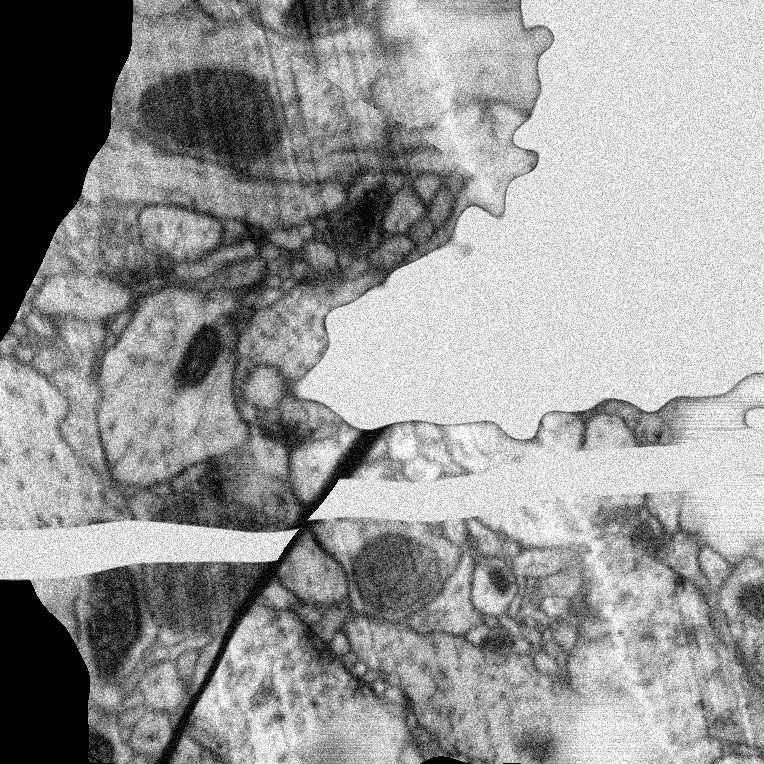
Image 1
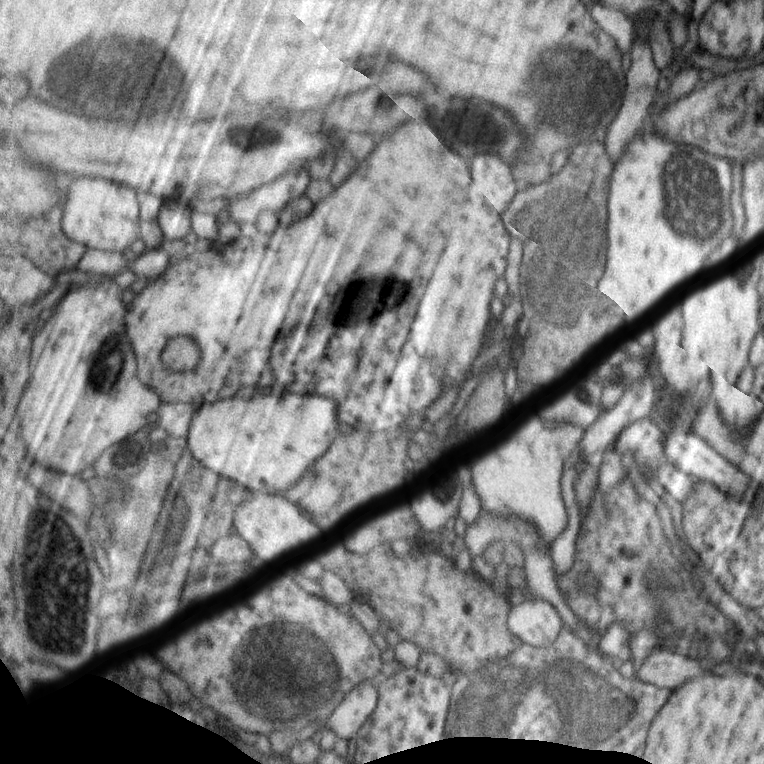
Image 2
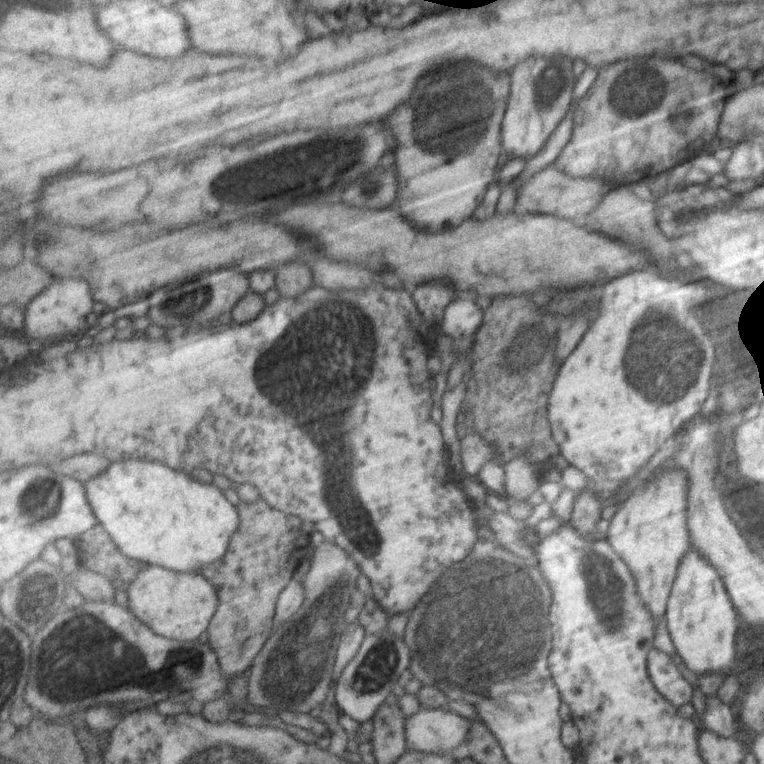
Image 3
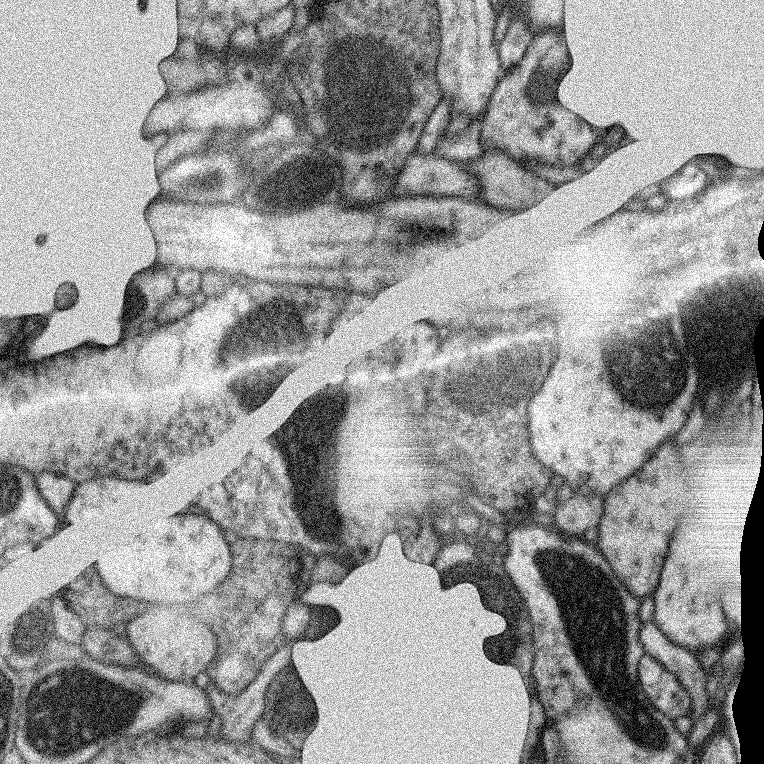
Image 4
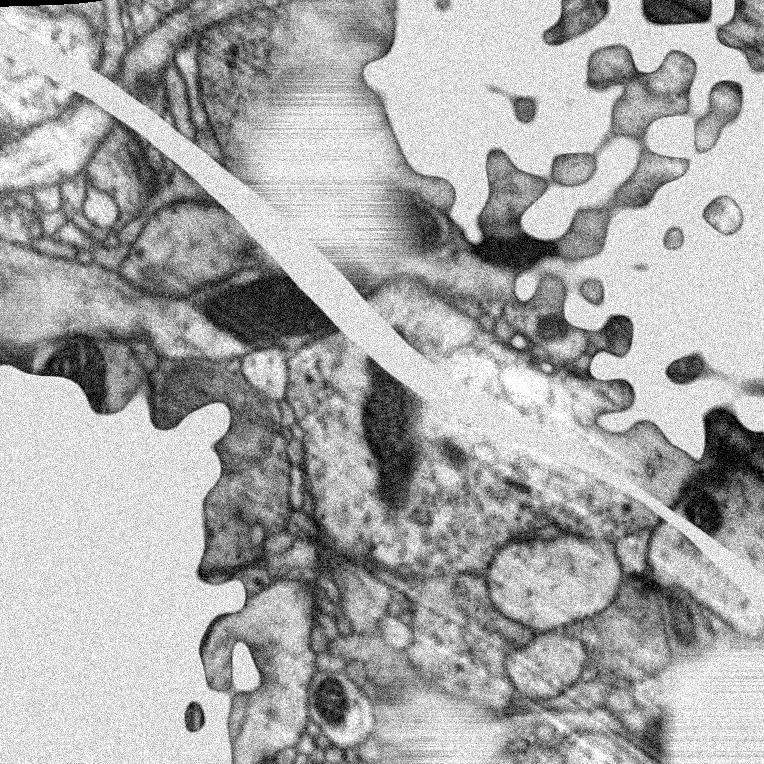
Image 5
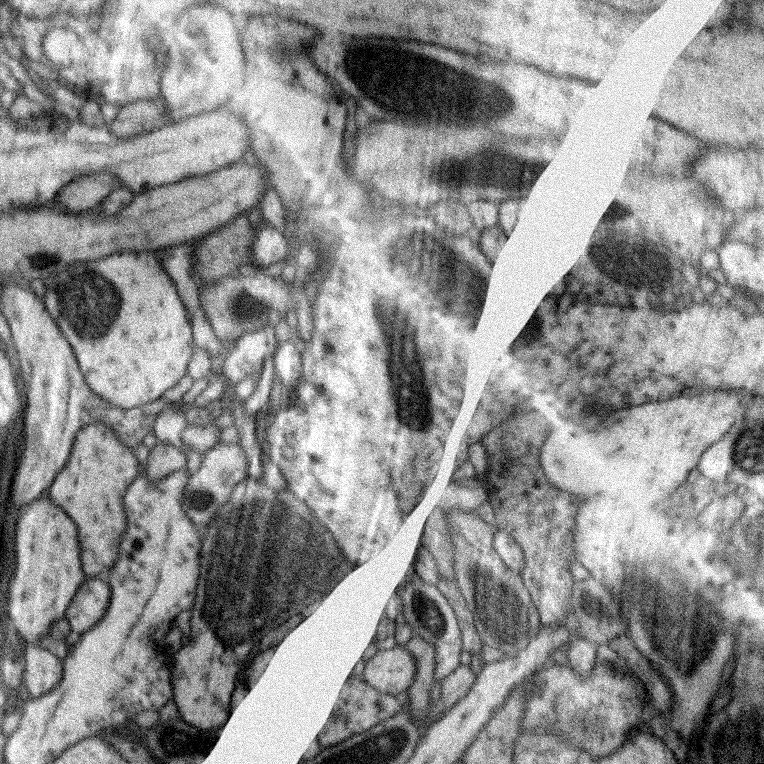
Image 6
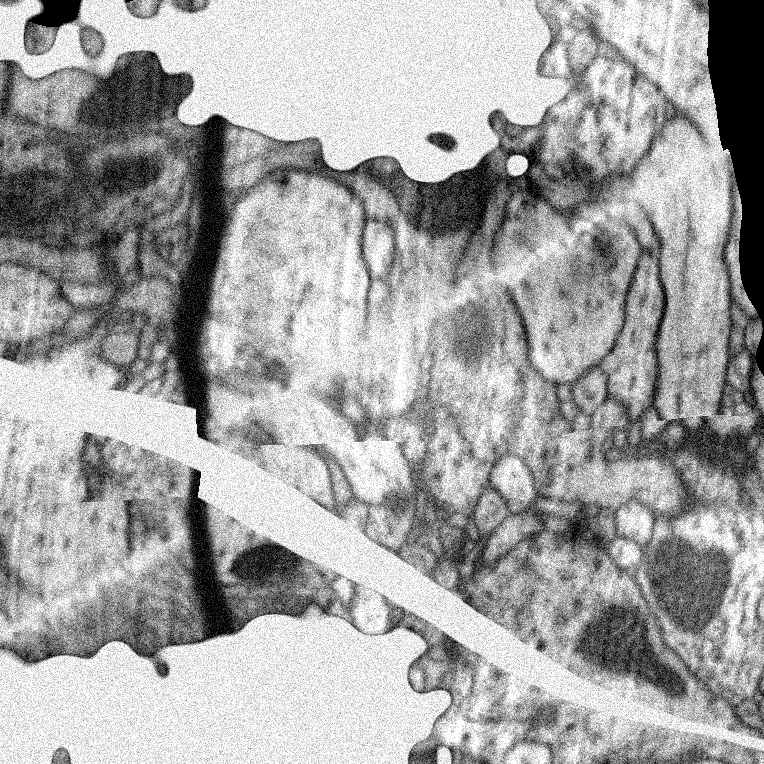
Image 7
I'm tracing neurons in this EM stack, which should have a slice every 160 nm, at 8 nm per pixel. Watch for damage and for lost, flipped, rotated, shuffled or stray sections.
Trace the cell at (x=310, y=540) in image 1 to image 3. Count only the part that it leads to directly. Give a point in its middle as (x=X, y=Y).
(x=181, y=606)

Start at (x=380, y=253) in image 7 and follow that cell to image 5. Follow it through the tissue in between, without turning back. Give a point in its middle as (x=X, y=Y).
(x=263, y=370)

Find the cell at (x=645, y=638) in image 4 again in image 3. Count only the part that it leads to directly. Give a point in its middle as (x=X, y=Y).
(x=718, y=718)

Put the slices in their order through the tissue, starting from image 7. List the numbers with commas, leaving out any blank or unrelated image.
7, 1, 2, 5, 4, 3, 6

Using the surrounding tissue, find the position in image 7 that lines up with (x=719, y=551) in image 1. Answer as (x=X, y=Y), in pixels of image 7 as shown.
(x=646, y=546)

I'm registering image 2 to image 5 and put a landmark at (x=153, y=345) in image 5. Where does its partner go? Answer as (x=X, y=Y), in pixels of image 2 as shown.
(x=610, y=164)

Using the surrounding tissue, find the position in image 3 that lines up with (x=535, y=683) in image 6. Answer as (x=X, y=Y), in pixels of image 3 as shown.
(x=262, y=749)

